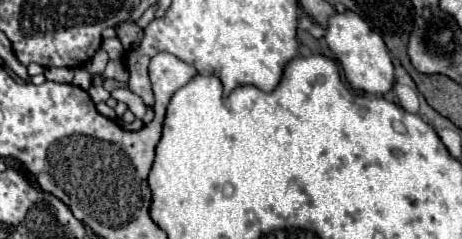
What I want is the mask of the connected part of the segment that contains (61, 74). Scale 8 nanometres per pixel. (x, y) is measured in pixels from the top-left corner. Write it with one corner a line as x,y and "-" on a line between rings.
47,68
45,78
53,82
73,82
73,70
71,68

